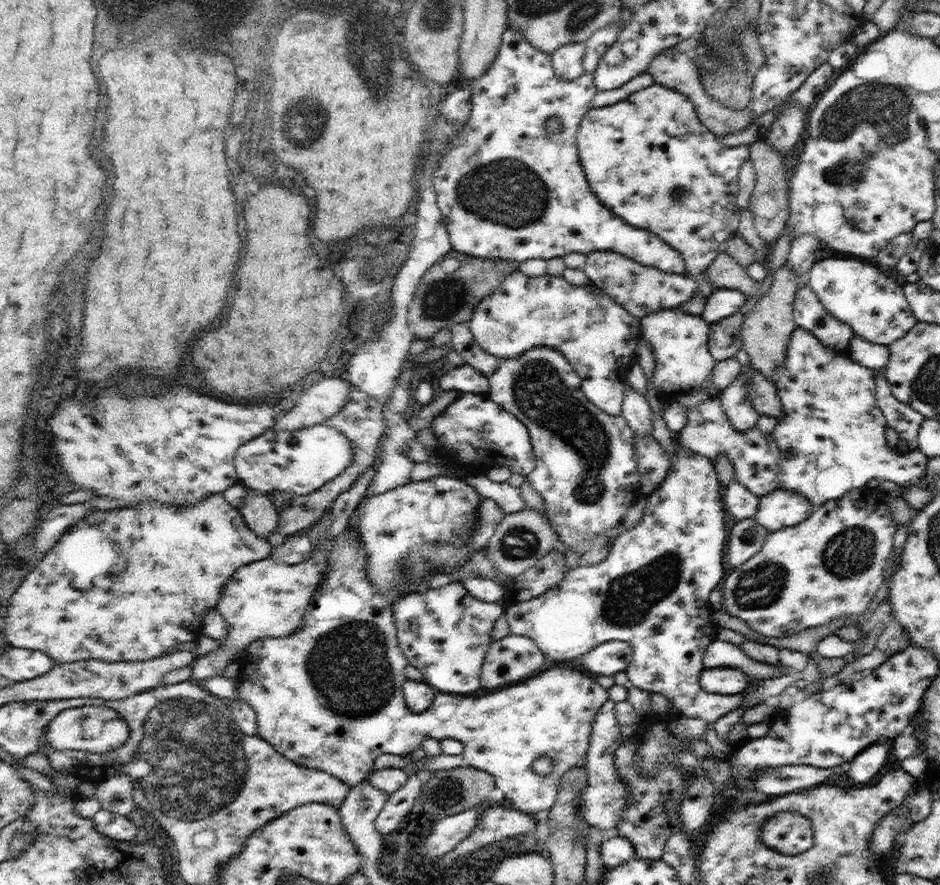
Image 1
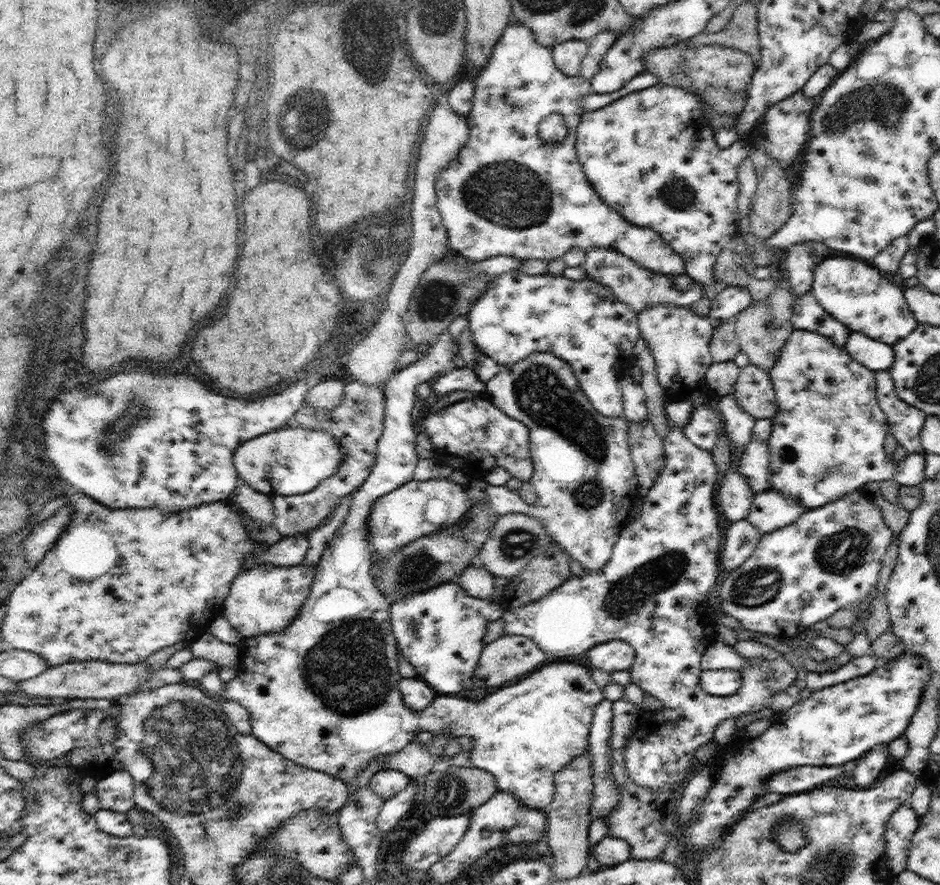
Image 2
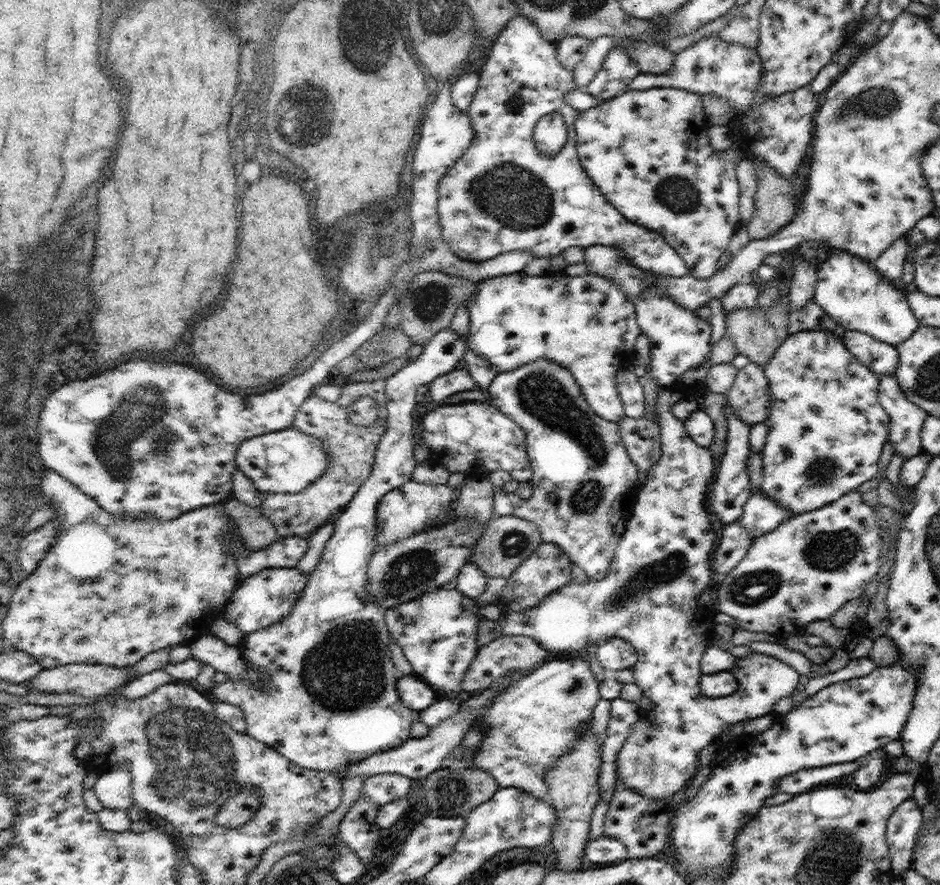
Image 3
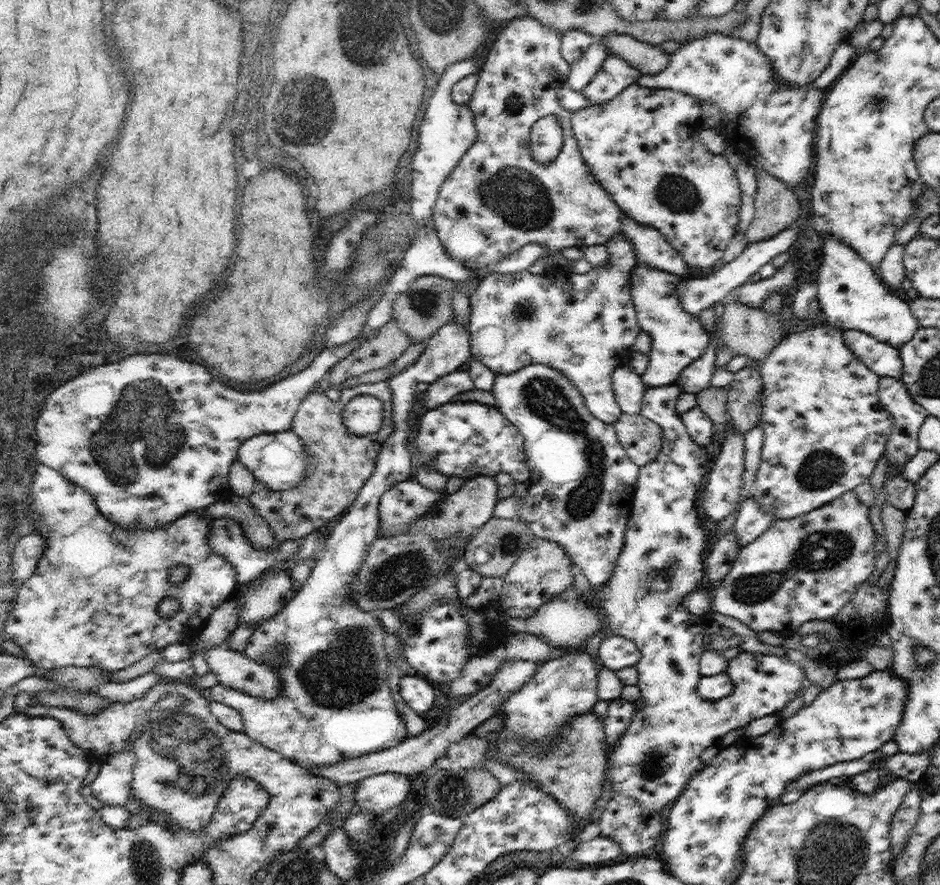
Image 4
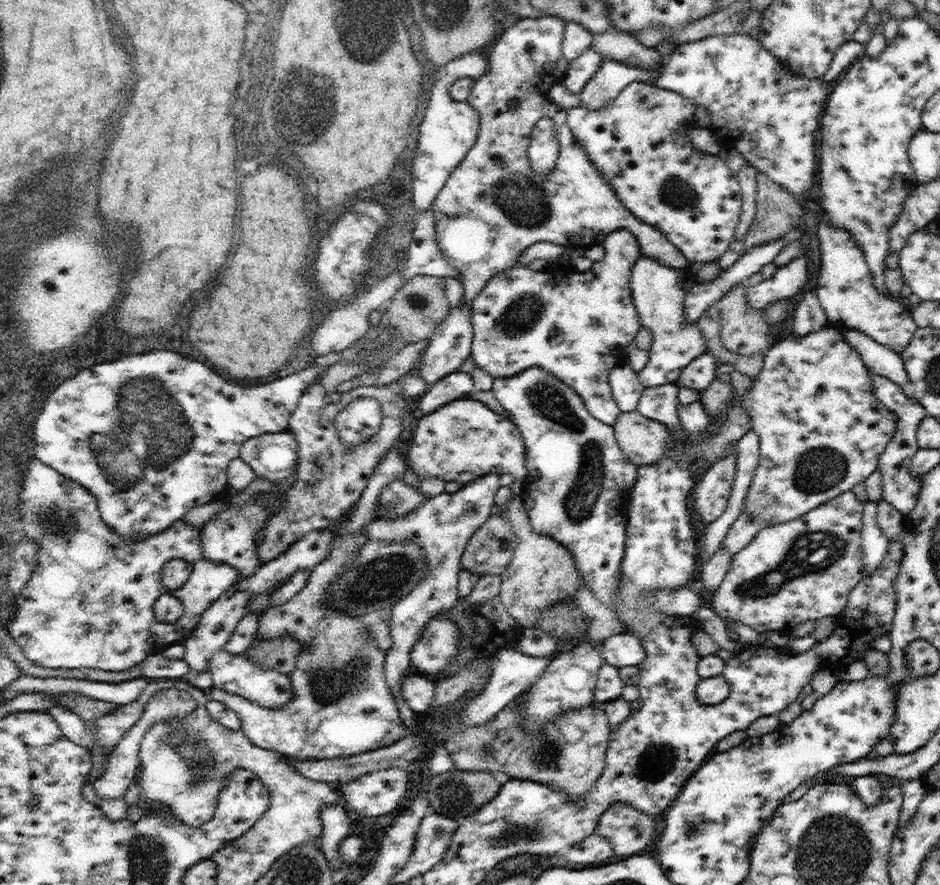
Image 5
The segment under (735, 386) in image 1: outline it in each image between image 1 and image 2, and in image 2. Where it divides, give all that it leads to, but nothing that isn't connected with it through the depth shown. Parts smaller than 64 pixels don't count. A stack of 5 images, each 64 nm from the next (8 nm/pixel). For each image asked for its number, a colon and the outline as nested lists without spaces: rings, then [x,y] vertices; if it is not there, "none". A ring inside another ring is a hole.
2: [[[733,392],[725,394],[725,396],[719,396],[719,412],[723,416],[723,422],[725,422],[725,430],[727,434],[731,436],[733,444],[737,448],[745,448],[751,438],[753,438],[753,418],[743,412],[743,408],[737,404]]]

